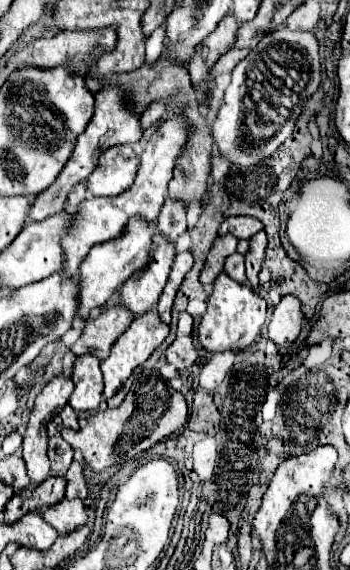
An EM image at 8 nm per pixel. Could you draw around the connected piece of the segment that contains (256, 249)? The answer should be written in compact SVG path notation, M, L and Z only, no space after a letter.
M259 231L257 235L253 235L253 239L249 239L249 251L245 253L245 267L247 267L249 285L253 287L253 291L259 289L259 271L265 259L265 247L267 247L265 231Z

